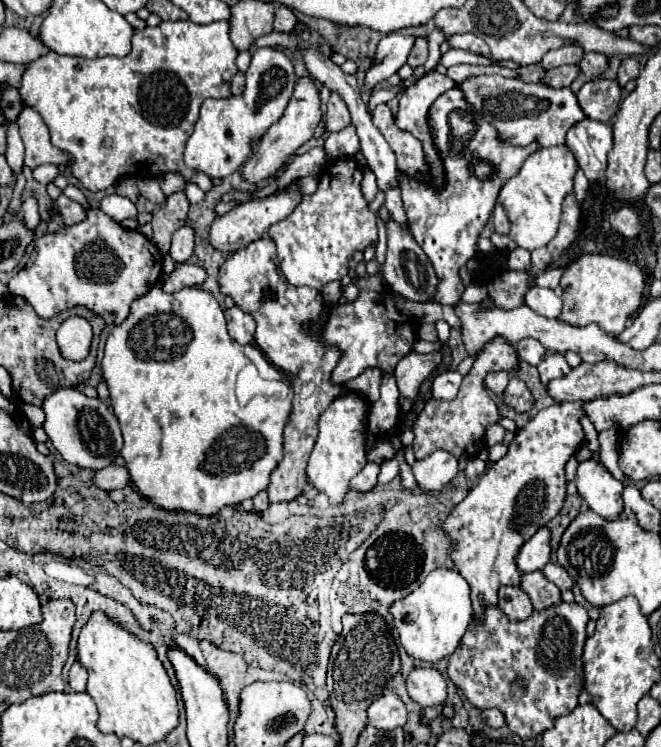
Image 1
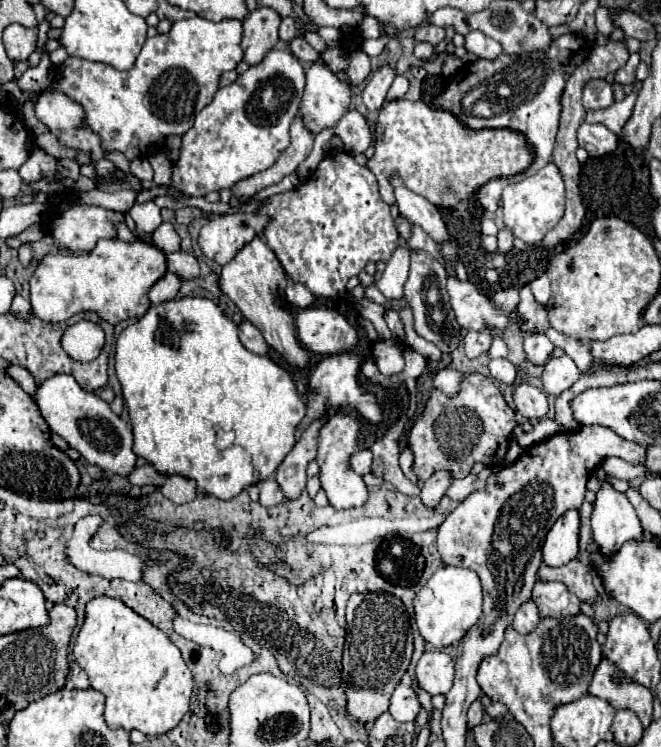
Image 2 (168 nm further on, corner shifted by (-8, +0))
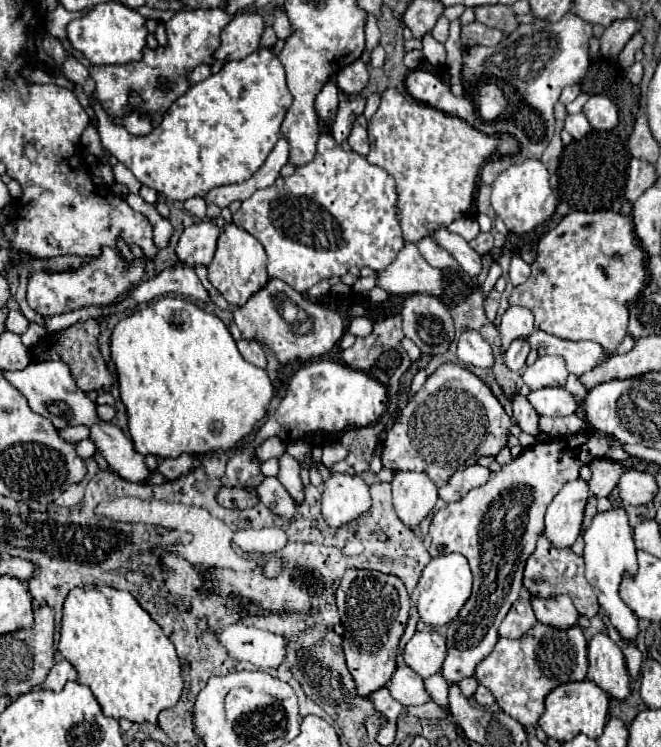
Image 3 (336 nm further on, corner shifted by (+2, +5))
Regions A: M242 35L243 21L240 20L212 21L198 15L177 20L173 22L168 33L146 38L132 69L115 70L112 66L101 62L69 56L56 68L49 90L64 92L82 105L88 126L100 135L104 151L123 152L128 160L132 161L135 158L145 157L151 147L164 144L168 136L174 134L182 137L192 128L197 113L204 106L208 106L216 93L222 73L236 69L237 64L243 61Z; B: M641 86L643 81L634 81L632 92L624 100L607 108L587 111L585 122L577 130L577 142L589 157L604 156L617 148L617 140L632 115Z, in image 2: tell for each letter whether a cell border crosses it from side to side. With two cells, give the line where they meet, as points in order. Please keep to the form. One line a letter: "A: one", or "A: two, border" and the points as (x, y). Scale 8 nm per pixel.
A: one
B: two, border (585, 121), (601, 123), (618, 136)

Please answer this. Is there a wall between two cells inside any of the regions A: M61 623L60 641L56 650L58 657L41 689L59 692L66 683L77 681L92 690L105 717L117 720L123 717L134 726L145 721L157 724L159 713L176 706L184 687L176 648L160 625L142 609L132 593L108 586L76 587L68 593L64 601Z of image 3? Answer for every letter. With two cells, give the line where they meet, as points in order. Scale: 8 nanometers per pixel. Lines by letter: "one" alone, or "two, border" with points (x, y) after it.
A: two, border (58, 657), (65, 658), (71, 664), (76, 672), (77, 680)

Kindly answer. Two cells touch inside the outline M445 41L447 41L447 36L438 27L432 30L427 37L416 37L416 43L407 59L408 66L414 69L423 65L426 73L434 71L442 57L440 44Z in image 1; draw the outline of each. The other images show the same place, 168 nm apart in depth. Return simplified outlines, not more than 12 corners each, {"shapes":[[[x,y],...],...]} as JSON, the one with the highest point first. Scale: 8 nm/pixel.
{"shapes":[[[436,27],[429,33],[428,59],[423,65],[426,73],[434,71],[442,57],[440,44],[447,36]],[[416,37],[407,63],[413,69],[425,64],[429,55],[427,37]]]}

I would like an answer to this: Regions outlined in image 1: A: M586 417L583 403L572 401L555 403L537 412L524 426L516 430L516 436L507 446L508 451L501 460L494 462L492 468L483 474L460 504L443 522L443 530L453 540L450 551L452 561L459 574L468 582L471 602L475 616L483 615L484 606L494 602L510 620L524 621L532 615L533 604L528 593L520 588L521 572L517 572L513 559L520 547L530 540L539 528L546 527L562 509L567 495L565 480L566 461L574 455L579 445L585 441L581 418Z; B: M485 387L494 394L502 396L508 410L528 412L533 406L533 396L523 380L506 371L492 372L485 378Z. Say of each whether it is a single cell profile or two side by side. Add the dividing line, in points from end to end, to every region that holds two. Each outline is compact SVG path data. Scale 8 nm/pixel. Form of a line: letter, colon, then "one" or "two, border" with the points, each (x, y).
A: two, border (518, 586), (503, 584), (497, 590), (498, 599), (495, 603)
B: two, border (512, 374), (503, 389), (502, 395)

